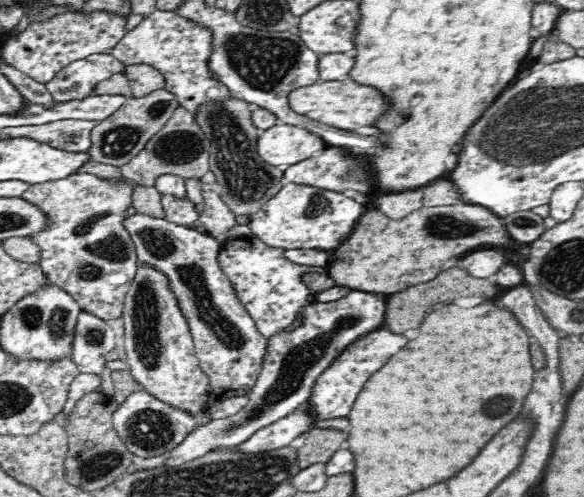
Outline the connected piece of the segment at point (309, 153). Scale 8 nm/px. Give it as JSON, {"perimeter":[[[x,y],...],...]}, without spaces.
{"perimeter":[[[277,123],[261,131],[257,152],[265,162],[279,165],[295,165],[299,161],[319,156],[328,145],[307,129]]]}

